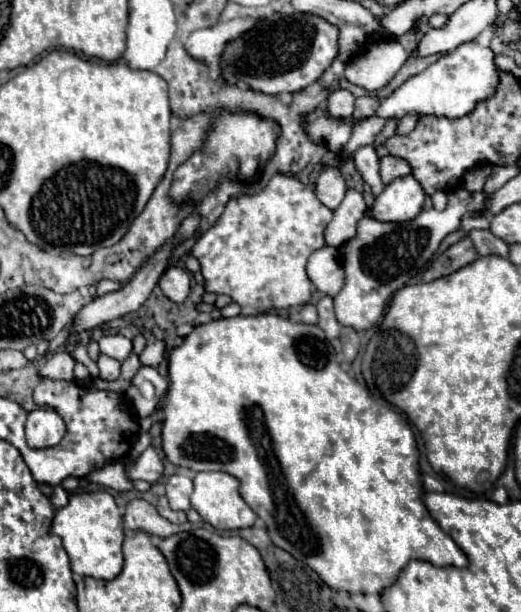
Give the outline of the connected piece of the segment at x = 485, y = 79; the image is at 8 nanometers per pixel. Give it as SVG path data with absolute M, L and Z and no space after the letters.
M468 42L458 46L454 52L440 56L424 72L420 72L418 76L412 76L400 88L396 88L388 98L382 100L378 114L386 120L402 118L414 112L460 118L470 110L474 110L476 102L494 94L496 84L498 84L498 68L494 66L492 50Z

